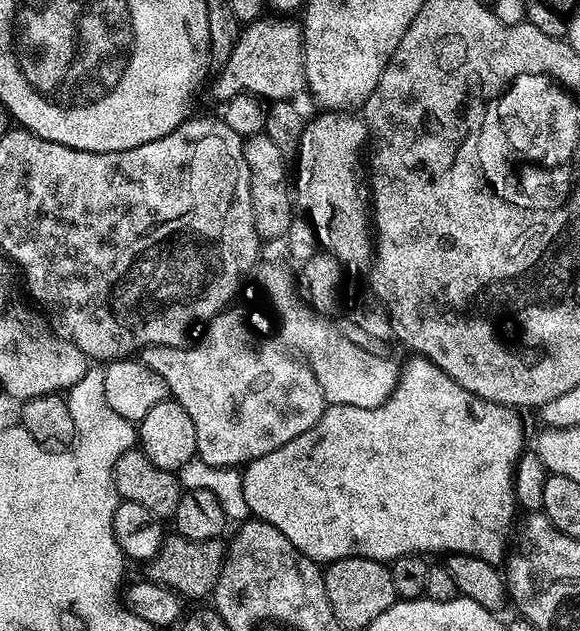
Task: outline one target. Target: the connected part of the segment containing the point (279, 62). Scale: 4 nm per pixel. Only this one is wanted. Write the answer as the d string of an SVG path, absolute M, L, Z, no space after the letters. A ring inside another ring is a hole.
M291 16L260 17L258 20L246 23L239 31L239 39L233 48L233 56L218 71L219 79L211 86L211 94L215 98L228 100L238 94L254 95L259 100L291 100L298 90L304 89L303 80L303 27Z

